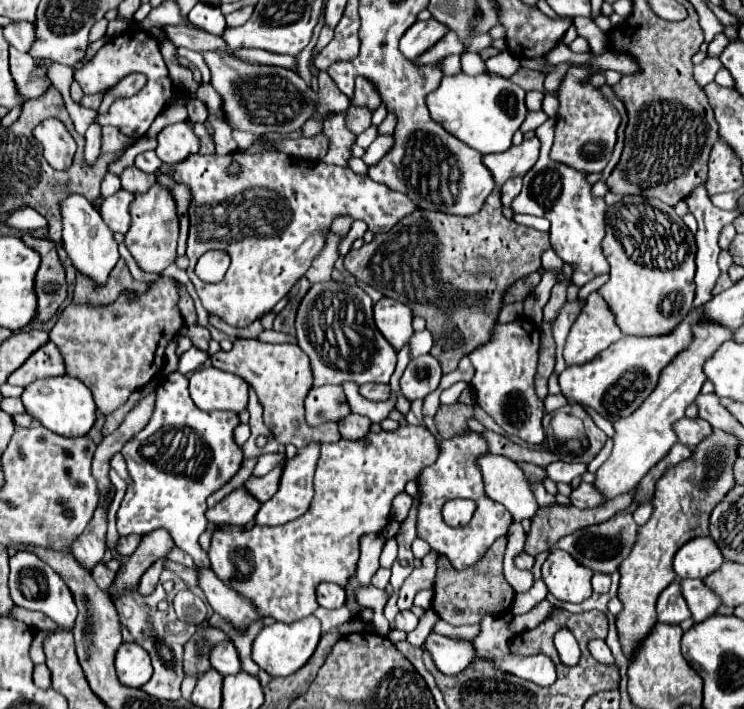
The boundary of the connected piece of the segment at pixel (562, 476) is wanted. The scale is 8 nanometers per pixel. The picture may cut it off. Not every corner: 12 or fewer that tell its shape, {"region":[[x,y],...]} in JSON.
{"region":[[550,463],[548,477],[554,483],[570,483],[586,471],[584,463]]}

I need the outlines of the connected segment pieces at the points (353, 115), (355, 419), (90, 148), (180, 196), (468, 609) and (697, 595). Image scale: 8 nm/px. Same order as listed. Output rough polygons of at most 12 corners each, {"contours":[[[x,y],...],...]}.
{"contours":[[[350,105],[346,127],[354,135],[370,127],[370,111]],[[350,413],[338,421],[344,439],[362,439],[370,419]],[[100,125],[86,131],[84,161],[94,165],[100,157]],[[176,183],[176,207],[180,211],[178,255],[186,251],[188,209],[192,189],[186,183]],[[506,537],[456,571],[438,555],[432,609],[453,626],[510,613]],[[682,579],[686,603],[696,623],[722,605],[702,579]]]}

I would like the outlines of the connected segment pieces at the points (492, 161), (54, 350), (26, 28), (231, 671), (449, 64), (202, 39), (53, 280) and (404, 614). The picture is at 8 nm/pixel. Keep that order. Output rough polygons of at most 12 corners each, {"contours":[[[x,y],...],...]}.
{"contours":[[[524,139],[508,151],[484,155],[496,185],[528,173],[540,141]],[[54,341],[36,349],[10,377],[26,387],[36,379],[64,375]],[[10,21],[4,37],[12,47],[26,53],[34,39],[34,25]],[[230,641],[212,649],[212,667],[222,675],[242,671]],[[460,55],[448,57],[440,65],[444,75],[460,73]],[[164,27],[176,47],[230,51],[224,39],[190,27]],[[24,233],[42,257],[36,275],[38,313],[48,321],[66,299],[64,265],[48,237]],[[412,611],[396,615],[396,629],[410,633],[418,625]]]}

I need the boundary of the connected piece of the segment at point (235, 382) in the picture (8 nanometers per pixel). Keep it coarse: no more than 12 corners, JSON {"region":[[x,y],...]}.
{"region":[[206,367],[192,373],[202,411],[240,413],[248,383]]}

